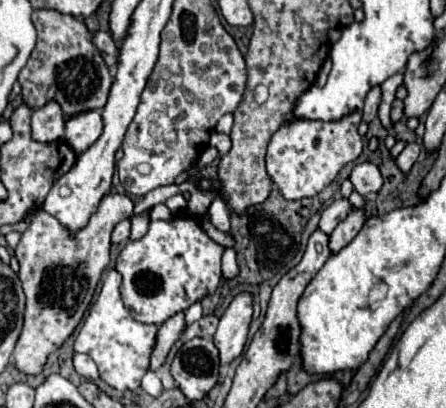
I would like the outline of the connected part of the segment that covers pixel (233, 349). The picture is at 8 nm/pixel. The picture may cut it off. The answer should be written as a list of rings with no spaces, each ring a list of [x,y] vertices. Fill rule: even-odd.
[[[242,292],[230,302],[226,312],[220,316],[218,330],[214,334],[214,346],[218,346],[220,364],[230,364],[236,356],[242,354],[250,320],[252,320],[252,296]]]

